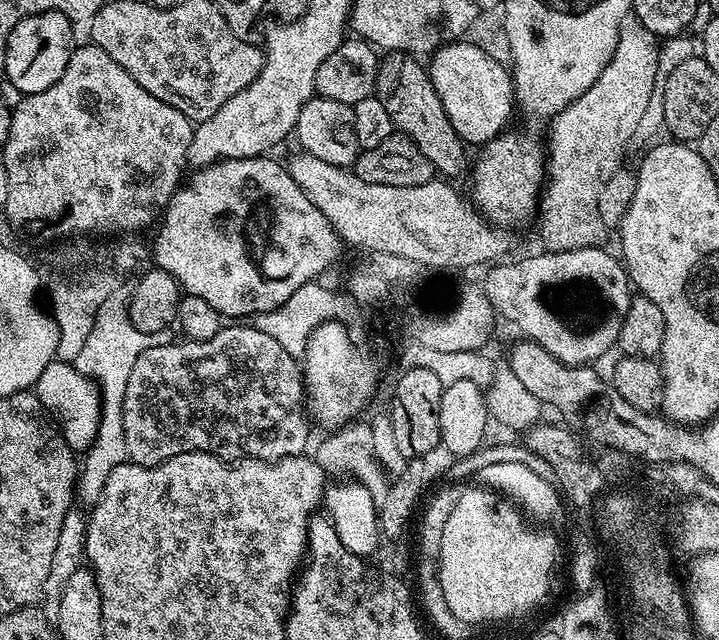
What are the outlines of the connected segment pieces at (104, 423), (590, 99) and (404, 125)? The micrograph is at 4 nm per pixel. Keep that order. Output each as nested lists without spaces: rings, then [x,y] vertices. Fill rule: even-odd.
[[[117,290],[114,294],[110,294],[110,298],[106,298],[106,302],[102,302],[102,306],[98,309],[98,318],[94,318],[94,327],[74,361],[76,371],[96,381],[100,389],[100,425],[92,444],[82,456],[82,467],[86,470],[100,470],[116,452],[128,452],[126,434],[122,426],[126,382],[130,378],[130,370],[134,370],[138,354],[142,354],[150,347],[149,333],[138,330],[130,322],[128,297],[127,291]]]
[[[646,30],[646,34],[620,34],[620,41],[614,50],[614,54],[610,58],[610,62],[606,66],[606,70],[602,70],[602,74],[598,74],[598,78],[592,86],[585,92],[581,93],[576,100],[570,102],[557,116],[551,121],[552,133],[548,136],[548,144],[546,140],[546,179],[542,185],[542,199],[539,201],[538,208],[542,215],[540,220],[540,236],[544,239],[543,247],[549,252],[565,252],[566,250],[578,250],[579,248],[594,248],[605,243],[604,239],[610,236],[609,229],[605,228],[602,217],[598,212],[598,198],[605,186],[607,180],[617,169],[625,162],[624,151],[628,148],[628,143],[632,140],[632,135],[636,132],[636,127],[644,120],[644,115],[648,112],[648,103],[652,100],[652,95],[658,92],[658,77],[661,81],[670,78],[670,74],[674,72],[674,66],[678,66],[681,62],[686,62],[686,58],[697,55],[698,44],[695,39],[691,40],[691,35],[681,34],[679,36],[670,36],[663,41],[664,44],[659,48],[657,37],[653,36],[650,30]]]
[[[406,52],[387,53],[386,58],[380,60],[380,69],[376,75],[375,96],[380,99],[382,106],[386,106],[386,114],[390,114],[392,127],[397,133],[409,136],[430,158],[433,169],[441,177],[452,178],[464,168],[464,151],[466,145],[460,135],[450,126],[450,118],[446,118],[446,110],[438,98],[430,79],[427,67],[419,64],[415,55]]]

